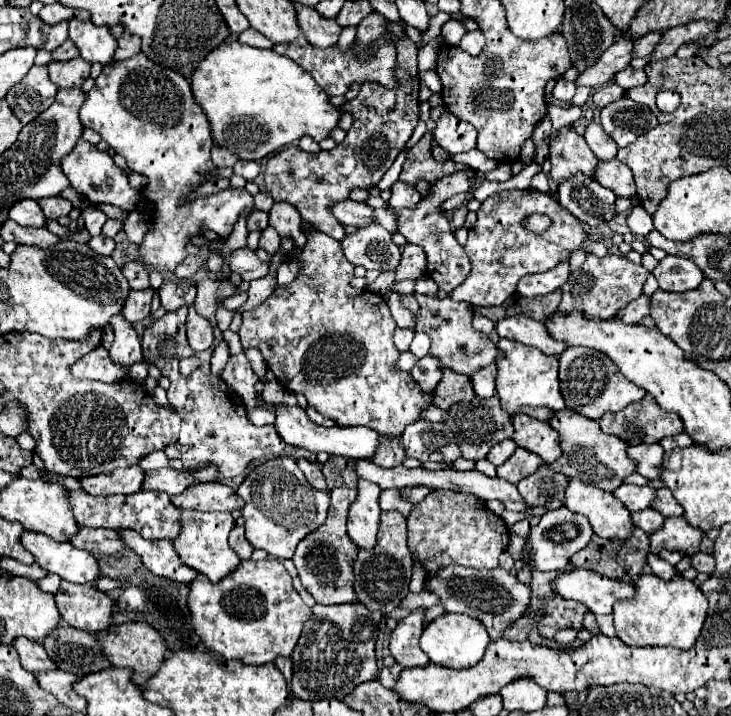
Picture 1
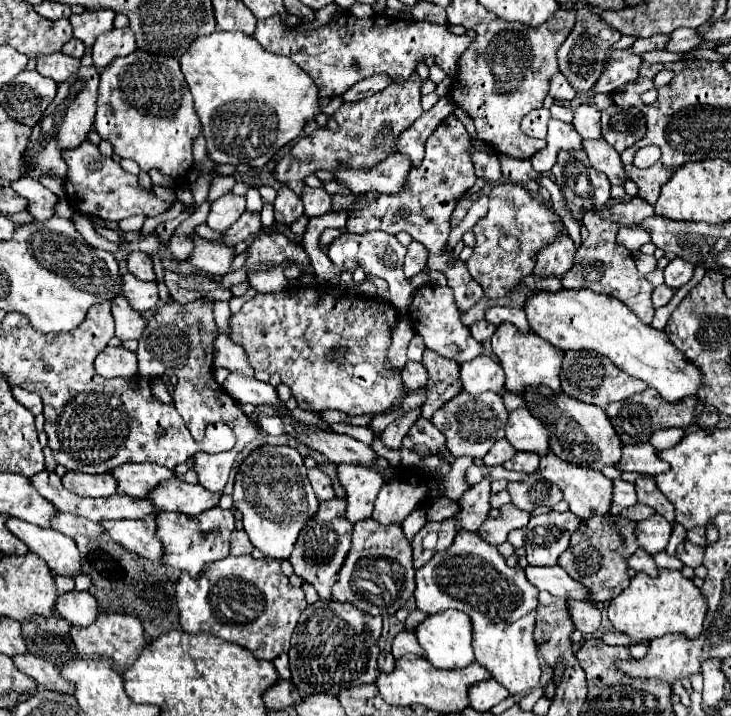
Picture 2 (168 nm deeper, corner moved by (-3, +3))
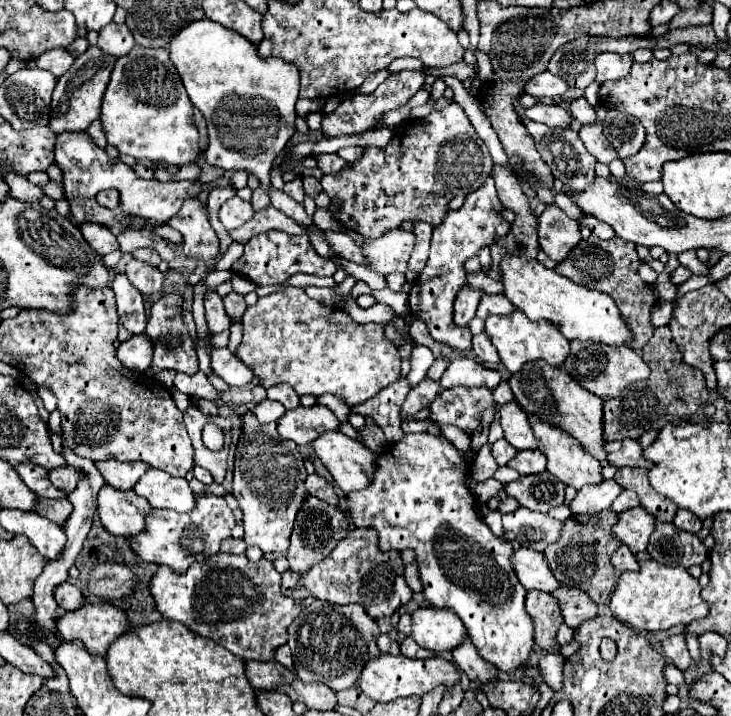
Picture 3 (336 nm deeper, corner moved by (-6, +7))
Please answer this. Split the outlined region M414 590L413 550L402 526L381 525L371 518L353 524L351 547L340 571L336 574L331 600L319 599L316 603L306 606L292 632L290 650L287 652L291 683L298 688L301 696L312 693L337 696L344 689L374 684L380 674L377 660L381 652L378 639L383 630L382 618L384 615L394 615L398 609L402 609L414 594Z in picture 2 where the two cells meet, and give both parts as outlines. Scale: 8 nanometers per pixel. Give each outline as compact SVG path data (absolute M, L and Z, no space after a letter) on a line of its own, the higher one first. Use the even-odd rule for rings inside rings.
M368 518L353 524L351 547L332 585L331 600L356 605L372 616L394 615L415 590L411 542L401 525L381 525Z
M319 599L300 614L292 632L287 654L291 683L301 696L327 693L337 696L344 689L374 684L380 669L377 660L381 652L378 639L382 634L382 616L372 616L351 603Z

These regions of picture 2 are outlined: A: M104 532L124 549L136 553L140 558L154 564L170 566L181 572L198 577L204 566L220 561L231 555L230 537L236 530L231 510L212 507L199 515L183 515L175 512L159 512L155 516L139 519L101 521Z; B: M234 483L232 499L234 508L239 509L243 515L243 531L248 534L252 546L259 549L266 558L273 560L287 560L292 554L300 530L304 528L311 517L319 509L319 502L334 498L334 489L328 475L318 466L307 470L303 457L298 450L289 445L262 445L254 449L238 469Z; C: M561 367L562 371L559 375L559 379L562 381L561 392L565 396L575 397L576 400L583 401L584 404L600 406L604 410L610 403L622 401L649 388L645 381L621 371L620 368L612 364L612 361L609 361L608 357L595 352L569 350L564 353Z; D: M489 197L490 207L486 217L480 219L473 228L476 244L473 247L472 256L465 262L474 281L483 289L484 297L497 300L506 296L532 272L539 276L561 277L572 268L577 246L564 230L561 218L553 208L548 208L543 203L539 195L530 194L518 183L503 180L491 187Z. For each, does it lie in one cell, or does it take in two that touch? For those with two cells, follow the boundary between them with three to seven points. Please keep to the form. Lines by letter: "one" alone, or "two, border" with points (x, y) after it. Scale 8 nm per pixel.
A: two, border (155, 516), (155, 534), (161, 542), (161, 560), (163, 563)
B: two, border (307, 470), (307, 479), (318, 502)
C: one
D: two, border (563, 229), (535, 255), (533, 271)

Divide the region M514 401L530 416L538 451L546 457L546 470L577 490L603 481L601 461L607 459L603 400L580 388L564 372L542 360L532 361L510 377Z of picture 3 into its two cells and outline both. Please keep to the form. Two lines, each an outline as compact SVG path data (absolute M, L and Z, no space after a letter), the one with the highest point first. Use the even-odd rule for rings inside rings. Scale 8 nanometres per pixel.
M542 360L532 361L530 364L525 364L518 373L514 373L508 383L514 401L519 403L528 416L534 416L542 424L548 424L552 428L559 429L560 432L568 433L580 448L585 449L600 462L607 459L608 441L603 423L603 400L580 388L563 368L552 367Z
M530 416L531 427L538 441L538 451L546 457L546 470L562 481L566 486L571 485L577 490L586 488L586 486L597 485L603 481L601 473L601 462L592 457L585 449L580 448L576 440L572 440L568 433L560 432L557 428L552 428L548 424L542 424L534 416Z

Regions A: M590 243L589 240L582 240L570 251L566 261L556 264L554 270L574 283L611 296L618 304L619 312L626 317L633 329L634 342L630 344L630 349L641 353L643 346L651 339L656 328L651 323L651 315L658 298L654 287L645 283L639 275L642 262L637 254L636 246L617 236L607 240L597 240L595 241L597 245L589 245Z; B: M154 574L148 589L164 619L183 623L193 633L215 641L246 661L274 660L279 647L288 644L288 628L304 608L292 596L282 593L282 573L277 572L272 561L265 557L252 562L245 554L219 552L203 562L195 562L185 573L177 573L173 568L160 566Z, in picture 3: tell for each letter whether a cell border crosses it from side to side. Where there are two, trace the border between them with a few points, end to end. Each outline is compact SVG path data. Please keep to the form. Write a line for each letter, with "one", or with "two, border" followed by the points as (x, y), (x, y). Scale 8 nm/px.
A: one
B: one

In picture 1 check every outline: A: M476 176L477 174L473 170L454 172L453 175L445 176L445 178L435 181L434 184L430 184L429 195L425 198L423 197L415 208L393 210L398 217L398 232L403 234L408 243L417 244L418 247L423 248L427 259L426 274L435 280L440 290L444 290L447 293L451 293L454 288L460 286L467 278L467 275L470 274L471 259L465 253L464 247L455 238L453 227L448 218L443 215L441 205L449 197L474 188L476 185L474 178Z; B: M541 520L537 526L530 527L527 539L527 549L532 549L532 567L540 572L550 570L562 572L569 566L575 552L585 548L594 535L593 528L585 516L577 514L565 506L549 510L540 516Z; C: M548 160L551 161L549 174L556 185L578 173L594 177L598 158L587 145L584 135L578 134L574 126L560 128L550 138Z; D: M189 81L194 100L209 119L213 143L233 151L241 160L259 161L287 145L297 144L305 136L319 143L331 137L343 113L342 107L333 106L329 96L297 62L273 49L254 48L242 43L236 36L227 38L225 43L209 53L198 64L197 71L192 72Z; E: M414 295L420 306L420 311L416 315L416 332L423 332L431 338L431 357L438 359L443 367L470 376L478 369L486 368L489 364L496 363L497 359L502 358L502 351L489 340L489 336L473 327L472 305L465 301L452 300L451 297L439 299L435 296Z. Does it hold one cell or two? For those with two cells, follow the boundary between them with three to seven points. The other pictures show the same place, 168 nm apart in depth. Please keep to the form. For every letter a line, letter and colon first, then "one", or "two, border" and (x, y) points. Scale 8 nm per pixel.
A: one
B: one
C: one
D: one
E: one

